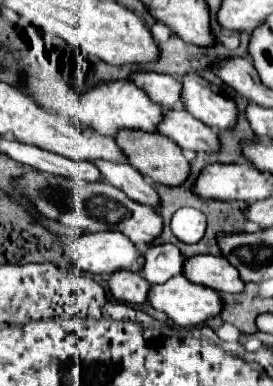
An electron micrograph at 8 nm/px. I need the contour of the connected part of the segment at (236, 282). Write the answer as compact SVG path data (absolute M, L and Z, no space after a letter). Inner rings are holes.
M192 256L186 260L184 276L190 282L204 284L216 292L228 292L228 294L240 294L244 292L244 282L238 274L238 270L224 258L224 256Z

